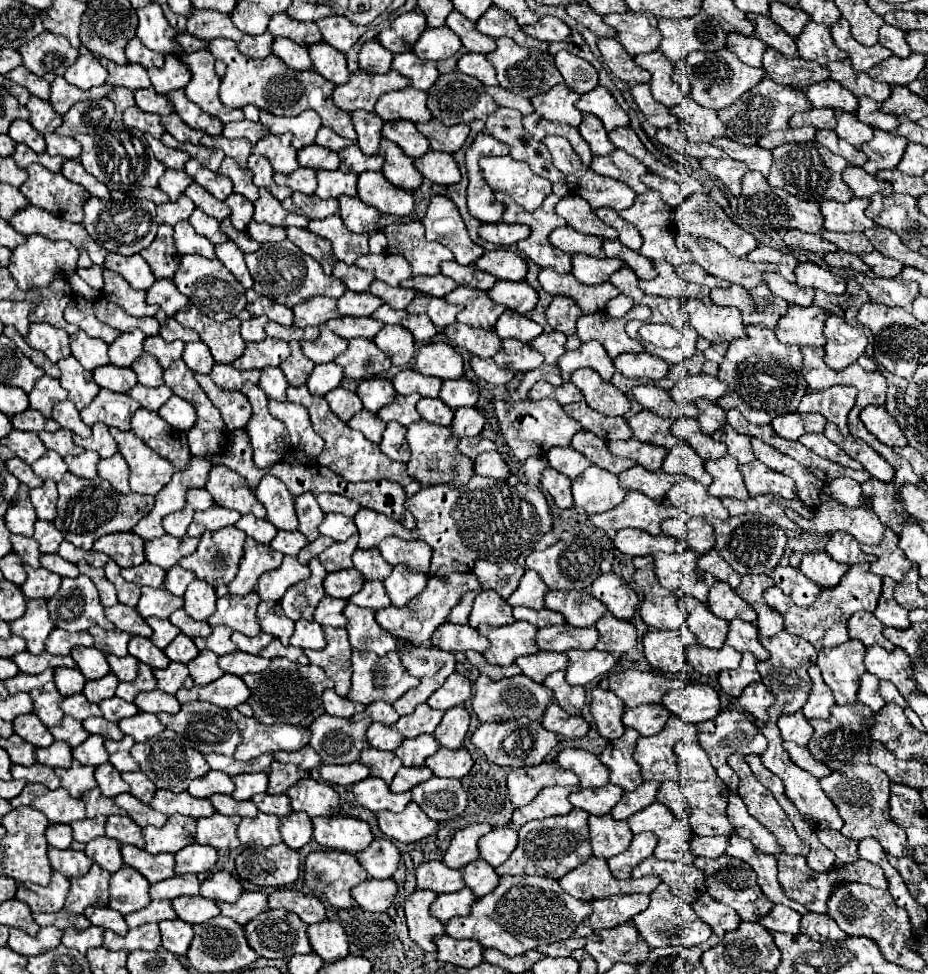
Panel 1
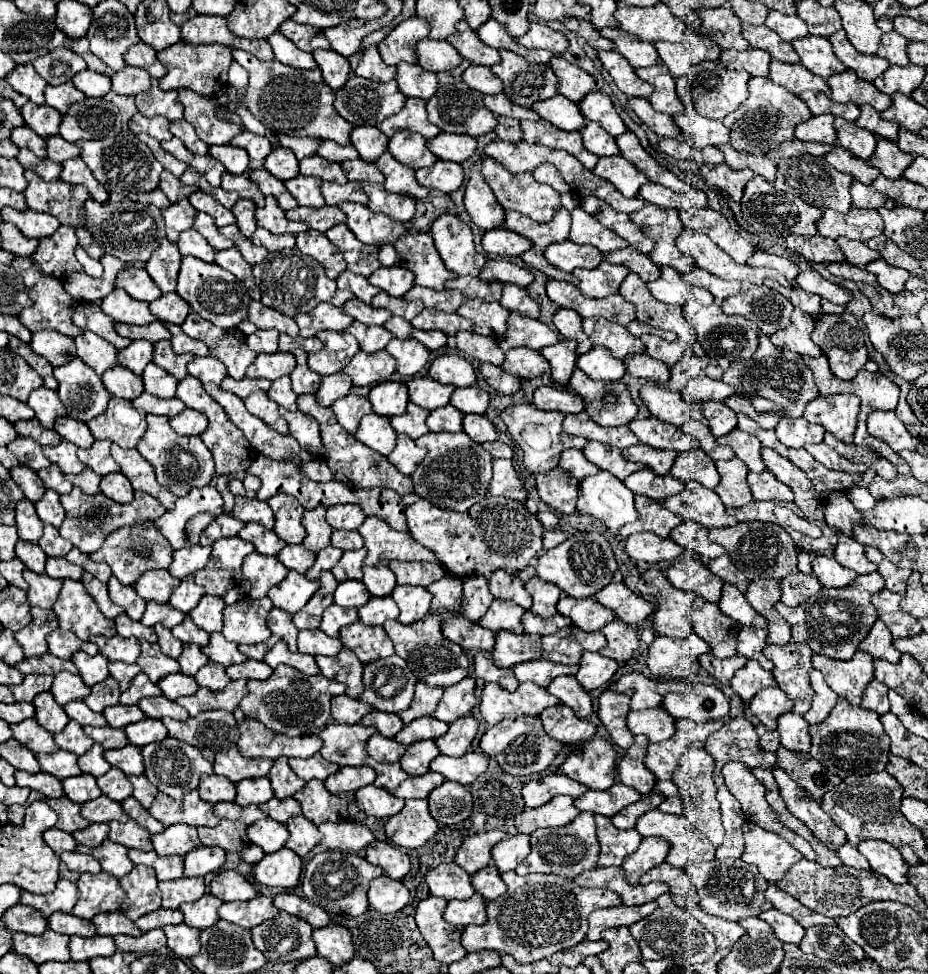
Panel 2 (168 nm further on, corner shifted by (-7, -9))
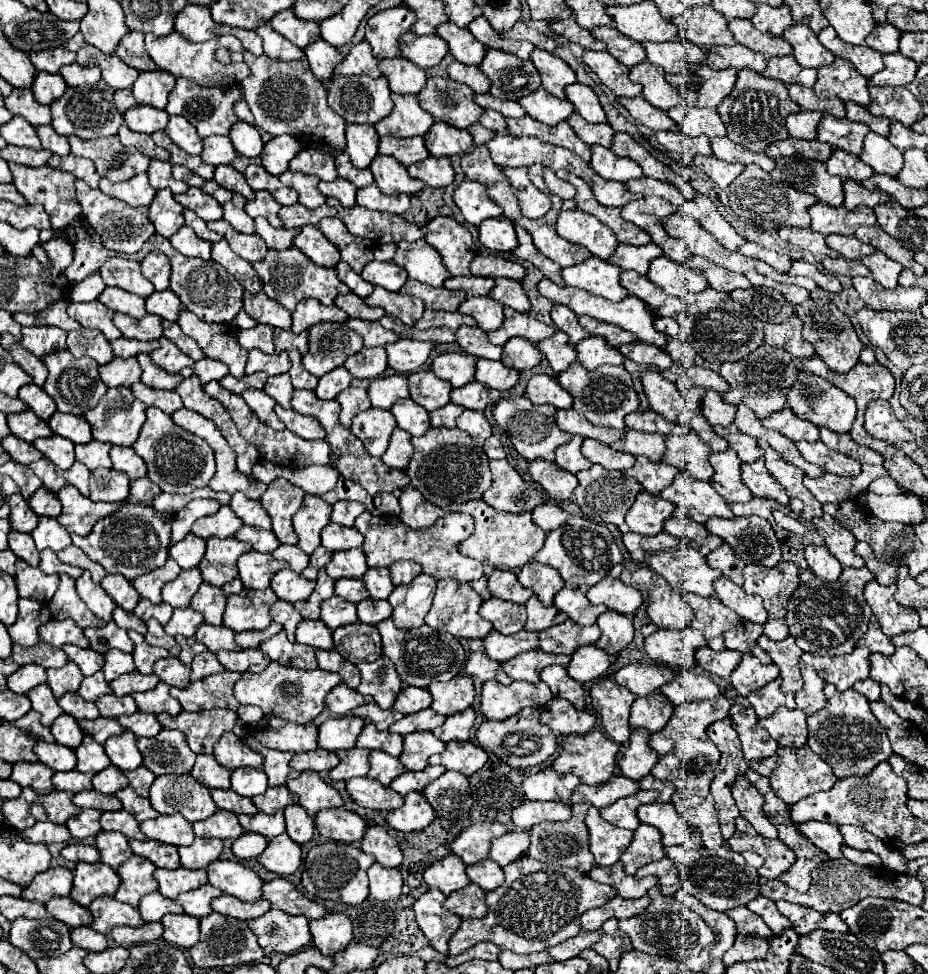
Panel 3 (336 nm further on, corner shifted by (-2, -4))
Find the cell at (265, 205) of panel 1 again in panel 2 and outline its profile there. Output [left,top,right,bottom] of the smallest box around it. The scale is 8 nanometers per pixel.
[256,195,308,235]

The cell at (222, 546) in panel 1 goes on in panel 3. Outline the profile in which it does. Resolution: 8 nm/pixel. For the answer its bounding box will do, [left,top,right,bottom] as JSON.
[199,538,251,586]

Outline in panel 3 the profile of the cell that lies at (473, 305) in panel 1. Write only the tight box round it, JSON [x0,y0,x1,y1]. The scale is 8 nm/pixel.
[459,296,503,332]

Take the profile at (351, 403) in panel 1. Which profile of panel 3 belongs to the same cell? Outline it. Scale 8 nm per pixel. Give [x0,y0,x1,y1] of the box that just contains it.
[335,388,371,428]

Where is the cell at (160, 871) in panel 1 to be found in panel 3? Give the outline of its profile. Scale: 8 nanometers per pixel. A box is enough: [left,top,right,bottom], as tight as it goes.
[129,840,179,870]

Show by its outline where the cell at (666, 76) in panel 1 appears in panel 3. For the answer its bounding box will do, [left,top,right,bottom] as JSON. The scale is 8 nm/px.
[629,60,685,112]

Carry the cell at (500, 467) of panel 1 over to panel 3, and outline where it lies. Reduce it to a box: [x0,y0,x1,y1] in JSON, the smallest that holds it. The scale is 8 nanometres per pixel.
[483,460,543,514]

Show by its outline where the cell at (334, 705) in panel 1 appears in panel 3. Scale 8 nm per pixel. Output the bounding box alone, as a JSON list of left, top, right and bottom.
[325,684,373,716]

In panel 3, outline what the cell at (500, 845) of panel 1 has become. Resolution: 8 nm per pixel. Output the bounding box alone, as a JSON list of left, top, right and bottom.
[489,832,529,868]

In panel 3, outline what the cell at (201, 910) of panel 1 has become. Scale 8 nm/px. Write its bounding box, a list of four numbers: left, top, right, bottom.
[175,884,223,918]

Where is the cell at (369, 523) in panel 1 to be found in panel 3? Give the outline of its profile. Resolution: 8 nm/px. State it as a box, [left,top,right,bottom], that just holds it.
[355,512,483,582]

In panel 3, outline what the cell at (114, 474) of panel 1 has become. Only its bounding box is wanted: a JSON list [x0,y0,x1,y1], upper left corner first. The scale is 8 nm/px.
[91,468,129,502]

